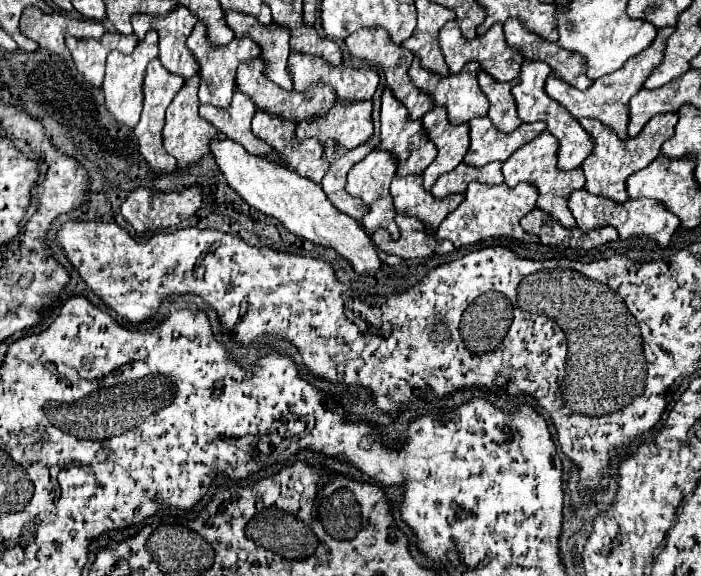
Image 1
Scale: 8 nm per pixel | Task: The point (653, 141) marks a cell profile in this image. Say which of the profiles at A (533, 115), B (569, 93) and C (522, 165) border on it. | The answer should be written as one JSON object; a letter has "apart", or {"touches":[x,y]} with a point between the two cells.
{"A":{"touches":[592,140]},"B":{"touches":[605,125]},"C":{"touches":[584,176]}}

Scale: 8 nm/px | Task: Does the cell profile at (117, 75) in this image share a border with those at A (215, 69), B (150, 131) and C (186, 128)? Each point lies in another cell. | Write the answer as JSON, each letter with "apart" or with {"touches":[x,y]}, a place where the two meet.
{"A":"apart","B":{"touches":[142,90]},"C":"apart"}

